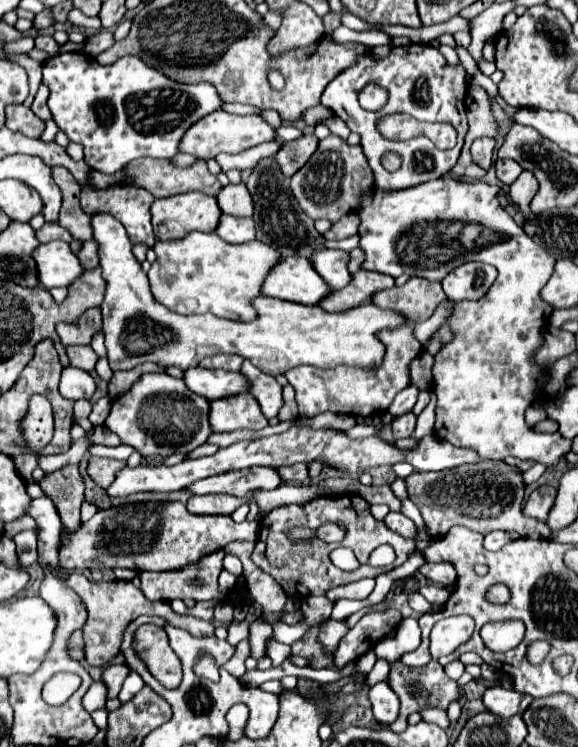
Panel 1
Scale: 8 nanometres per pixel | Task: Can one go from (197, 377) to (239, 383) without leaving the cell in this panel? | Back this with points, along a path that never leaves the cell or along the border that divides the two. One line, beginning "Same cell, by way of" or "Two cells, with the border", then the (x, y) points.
Same cell, by way of (209, 380), (227, 377)

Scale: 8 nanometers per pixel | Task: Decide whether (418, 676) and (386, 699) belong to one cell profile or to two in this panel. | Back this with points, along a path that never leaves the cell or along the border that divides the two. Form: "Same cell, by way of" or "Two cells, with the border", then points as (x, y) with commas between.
Two cells, with the border (386, 682), (400, 699), (399, 718), (390, 727)

